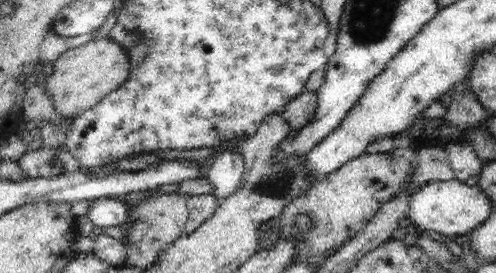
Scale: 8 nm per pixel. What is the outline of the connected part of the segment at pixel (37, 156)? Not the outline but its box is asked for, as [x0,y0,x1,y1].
[16,146,63,178]

